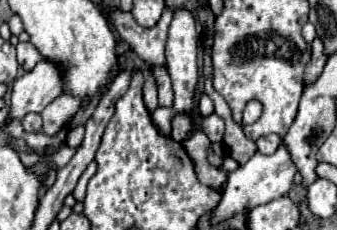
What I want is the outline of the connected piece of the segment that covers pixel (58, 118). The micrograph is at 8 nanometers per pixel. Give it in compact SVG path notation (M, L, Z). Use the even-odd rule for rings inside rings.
M59 95L41 113L41 117L43 117L43 133L45 135L55 135L59 129L63 129L69 123L69 119L77 111L79 111L79 101L75 101L75 97Z

